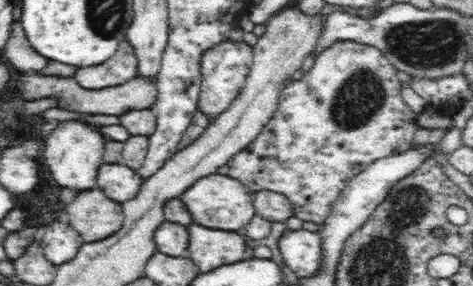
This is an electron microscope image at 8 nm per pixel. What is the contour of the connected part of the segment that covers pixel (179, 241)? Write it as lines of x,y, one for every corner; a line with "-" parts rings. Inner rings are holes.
165,220
155,230
153,239
157,252
176,257
186,255
189,245
189,234
186,226

